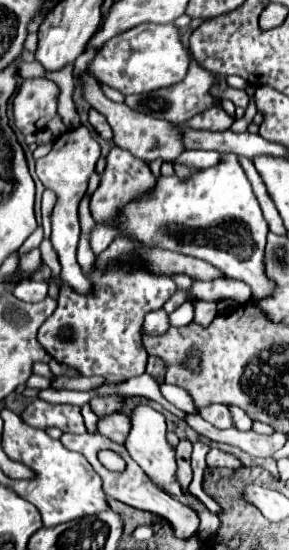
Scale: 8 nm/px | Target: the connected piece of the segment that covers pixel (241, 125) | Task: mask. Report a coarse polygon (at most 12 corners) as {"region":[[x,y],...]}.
{"region":[[255,98],[247,106],[245,116],[231,124],[233,132],[245,132],[257,108]]}

